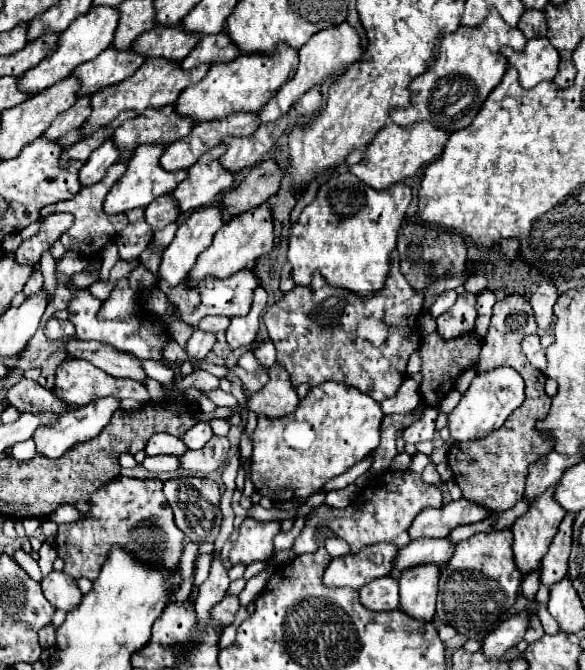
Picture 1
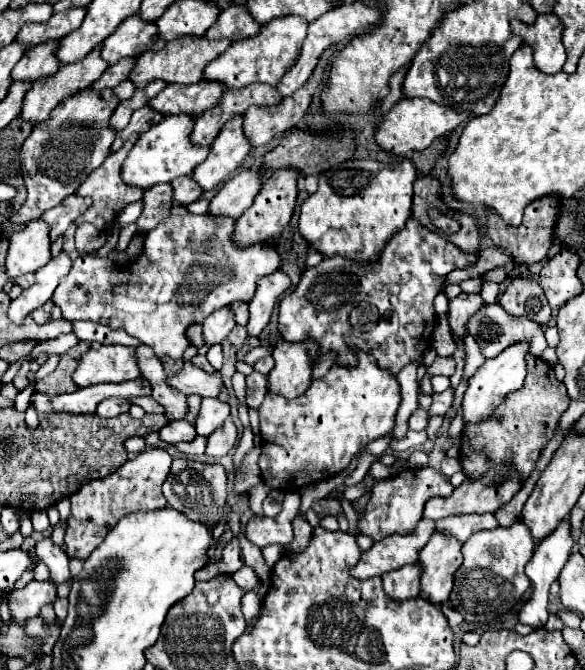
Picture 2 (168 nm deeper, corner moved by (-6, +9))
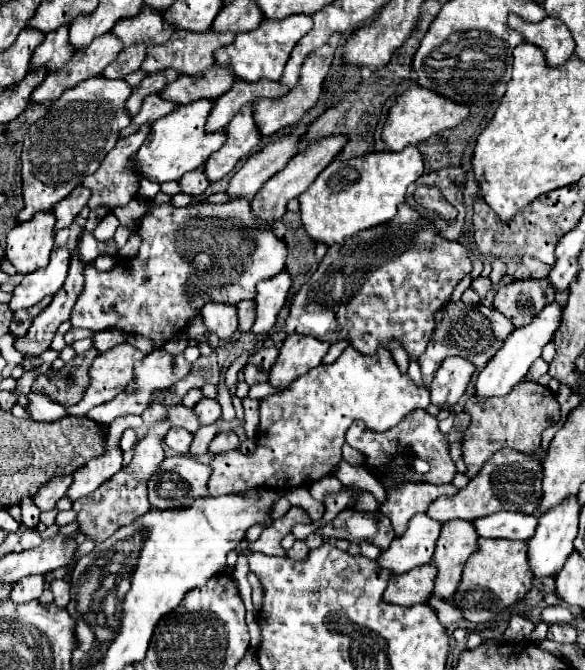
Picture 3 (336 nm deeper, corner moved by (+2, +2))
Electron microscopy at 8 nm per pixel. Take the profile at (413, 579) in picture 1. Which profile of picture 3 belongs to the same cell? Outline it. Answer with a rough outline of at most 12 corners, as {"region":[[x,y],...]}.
{"region":[[447,521],[433,565],[433,595],[451,599],[479,533],[473,521]]}

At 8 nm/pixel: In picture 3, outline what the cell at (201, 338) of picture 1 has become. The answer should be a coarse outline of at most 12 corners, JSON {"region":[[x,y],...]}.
{"region":[[207,303],[201,309],[209,331],[229,339],[237,331],[235,305]]}

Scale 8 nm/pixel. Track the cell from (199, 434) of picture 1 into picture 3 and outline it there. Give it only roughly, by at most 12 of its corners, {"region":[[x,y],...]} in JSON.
{"region":[[203,397],[193,407],[201,425],[221,417],[221,405]]}

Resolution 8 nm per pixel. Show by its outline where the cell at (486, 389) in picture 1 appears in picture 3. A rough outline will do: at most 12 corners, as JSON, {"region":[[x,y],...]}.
{"region":[[549,303],[479,373],[475,395],[505,397],[561,327]]}

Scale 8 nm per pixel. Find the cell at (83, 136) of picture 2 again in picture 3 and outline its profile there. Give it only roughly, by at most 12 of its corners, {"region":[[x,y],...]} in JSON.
{"region":[[85,79],[23,137],[19,223],[51,211],[131,123],[125,79]]}

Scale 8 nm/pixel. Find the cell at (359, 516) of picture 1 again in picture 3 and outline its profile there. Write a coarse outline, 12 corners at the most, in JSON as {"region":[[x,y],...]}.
{"region":[[407,483],[387,491],[381,513],[403,535],[413,515],[425,513],[455,485]]}

